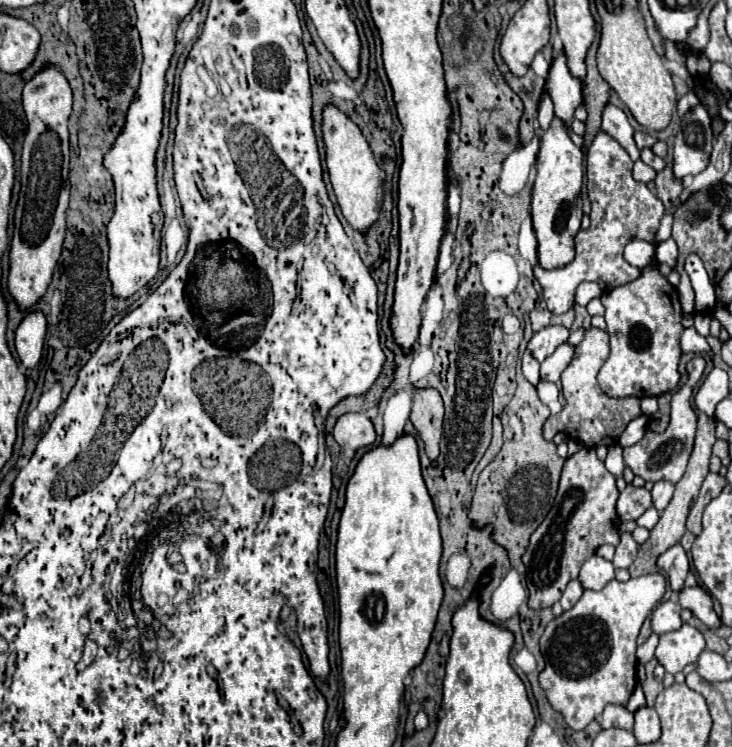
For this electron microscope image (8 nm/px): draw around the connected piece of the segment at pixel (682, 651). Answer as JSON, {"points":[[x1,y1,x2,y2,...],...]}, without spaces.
{"points":[[684,622,678,630,660,636,656,660,664,666,666,672,676,674,686,664,696,662,702,650,704,650,704,636]]}

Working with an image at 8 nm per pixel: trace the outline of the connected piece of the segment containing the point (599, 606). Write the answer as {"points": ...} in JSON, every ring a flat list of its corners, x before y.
{"points":[[662,574,638,576,628,582,610,580,598,592,586,590,574,608,546,626,540,638,546,660,540,686,572,730,584,730,602,714,606,704,628,704,636,686,636,638,648,612,662,600,664,588]]}

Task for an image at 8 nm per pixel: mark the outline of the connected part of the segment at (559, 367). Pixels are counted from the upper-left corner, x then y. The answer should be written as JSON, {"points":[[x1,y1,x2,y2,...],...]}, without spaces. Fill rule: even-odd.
{"points":[[566,342,562,346,556,348,556,352,552,356,548,356,542,364,540,364,540,378,546,382,558,382,560,374,564,372,564,368,570,364,574,356,574,348]]}

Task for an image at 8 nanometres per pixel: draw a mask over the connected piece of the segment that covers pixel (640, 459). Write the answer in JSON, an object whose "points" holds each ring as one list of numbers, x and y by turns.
{"points":[[694,358,694,360,688,362,686,370,688,370,690,376,688,376,686,384,682,388,678,388,672,396,672,418,670,418,670,424,668,424,666,432,664,434,654,434,654,432,648,430,640,442,624,448,626,466,630,466,632,472,642,476,644,480,652,480,652,482,666,480,666,482,676,484,682,478,682,474,686,470,686,464,688,464,688,458,690,458,690,452,692,452,692,446,694,446,694,434,696,434,696,414,692,410,690,398,692,398,694,386,702,378,704,368,706,368,704,358]]}

